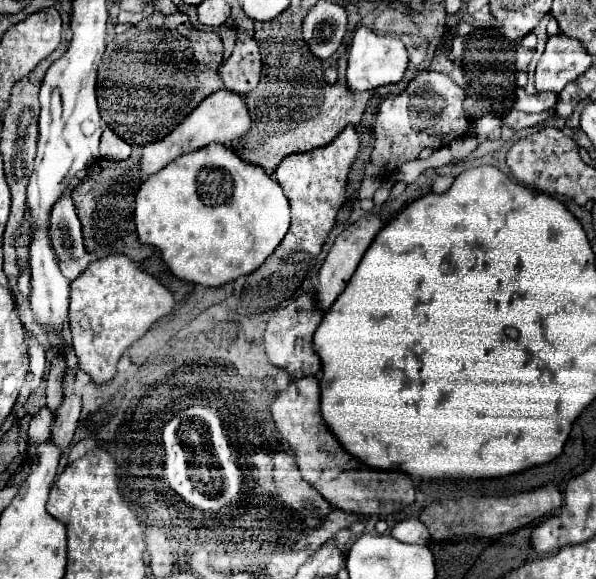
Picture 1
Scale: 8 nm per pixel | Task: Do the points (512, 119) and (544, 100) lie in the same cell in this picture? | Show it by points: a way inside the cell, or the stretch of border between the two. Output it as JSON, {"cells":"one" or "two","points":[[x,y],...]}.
{"cells":"two","points":[[514,108],[517,111],[522,111],[530,114],[537,114],[542,113],[543,111],[546,111],[547,109],[550,109],[551,107],[555,106]]}

